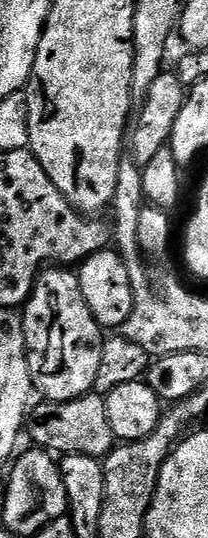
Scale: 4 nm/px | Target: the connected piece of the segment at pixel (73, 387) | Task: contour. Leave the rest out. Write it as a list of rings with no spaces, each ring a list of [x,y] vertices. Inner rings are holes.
[[[44,268],[36,275],[32,291],[22,307],[20,333],[24,336],[26,364],[35,393],[50,402],[65,402],[89,393],[95,387],[102,327],[96,323],[82,296],[80,275],[68,268]]]

